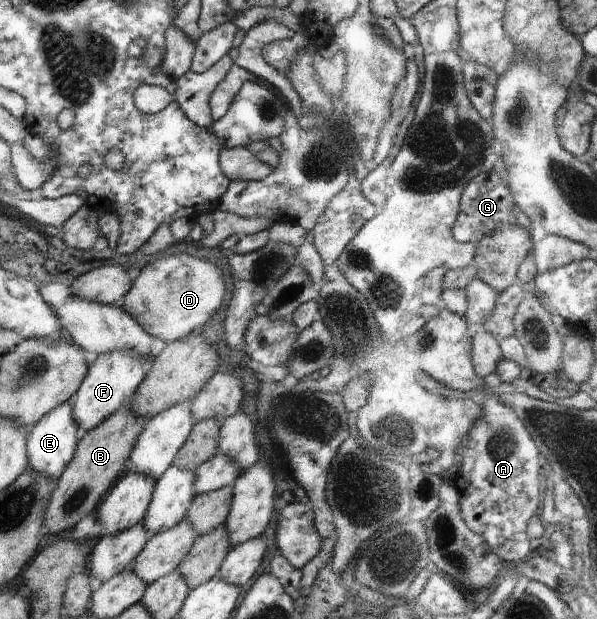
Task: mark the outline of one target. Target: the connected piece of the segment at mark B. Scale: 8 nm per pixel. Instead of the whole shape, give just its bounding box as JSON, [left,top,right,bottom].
[46,406,146,534]

